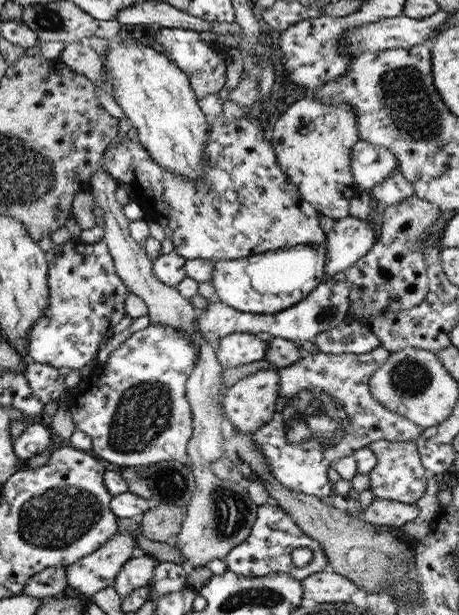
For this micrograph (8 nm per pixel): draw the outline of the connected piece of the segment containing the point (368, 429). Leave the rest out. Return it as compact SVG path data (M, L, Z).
M381 345L365 354L327 354L321 351L308 353L295 360L295 364L277 369L279 390L275 400L276 410L269 422L251 433L253 445L263 453L271 475L284 488L307 494L312 497L327 497L331 505L344 516L358 519L362 516L361 506L355 498L348 496L331 496L332 483L327 479L327 468L338 459L351 456L355 450L367 447L370 442L385 440L389 442L415 441L422 428L401 415L395 415L375 401L371 396L369 378L387 360L389 351Z

